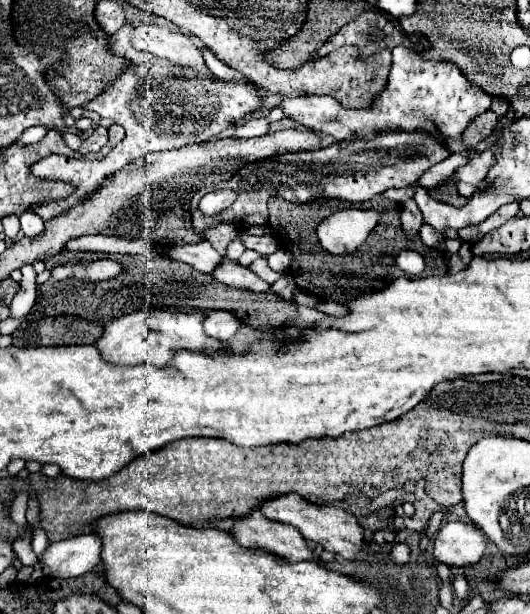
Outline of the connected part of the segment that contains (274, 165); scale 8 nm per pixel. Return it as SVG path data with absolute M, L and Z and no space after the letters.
M386 132L378 134L372 140L354 140L354 142L340 142L324 150L314 152L294 152L284 156L264 158L260 162L250 162L242 170L238 170L230 180L228 188L238 194L236 202L216 214L216 216L202 216L198 208L200 198L192 198L192 228L198 236L208 230L208 226L218 224L234 224L238 230L246 230L254 224L268 222L266 200L268 198L282 198L290 204L304 204L318 198L340 198L348 202L366 202L374 198L374 194L382 194L386 188L406 188L412 186L430 166L448 158L448 148L440 146L432 136L422 132Z

